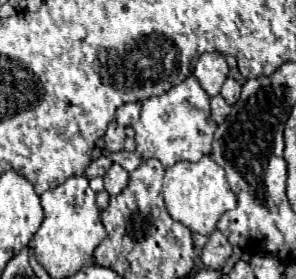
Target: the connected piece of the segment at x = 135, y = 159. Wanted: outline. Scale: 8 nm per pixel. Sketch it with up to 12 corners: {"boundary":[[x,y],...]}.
{"boundary":[[106,152],[124,170],[136,170],[144,158],[134,152]]}

